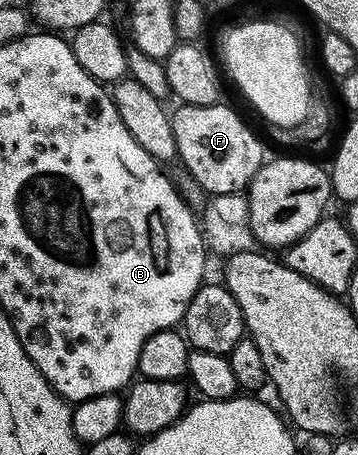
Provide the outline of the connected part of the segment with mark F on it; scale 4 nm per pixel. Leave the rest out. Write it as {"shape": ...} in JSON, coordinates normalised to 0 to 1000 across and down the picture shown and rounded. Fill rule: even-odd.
{"shape":[[[615,226],[609,231],[514,231],[497,233],[500,242],[475,251],[478,277],[483,279],[483,305],[494,305],[494,345],[506,356],[511,352],[508,369],[539,385],[539,393],[559,411],[564,411],[570,426],[578,429],[640,429],[642,424],[679,424],[690,409],[701,404],[707,385],[718,385],[718,376],[740,360],[740,343],[735,345],[735,319],[723,312],[723,301],[642,240],[631,226]]]}

